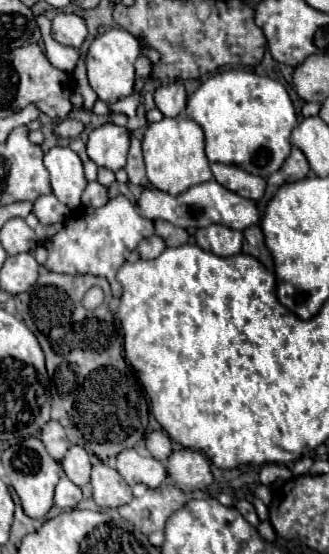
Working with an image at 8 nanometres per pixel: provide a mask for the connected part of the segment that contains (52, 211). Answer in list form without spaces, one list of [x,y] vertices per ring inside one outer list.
[[[44,195],[34,201],[34,215],[40,219],[42,225],[62,223],[68,217],[70,209],[62,205],[54,195]]]

